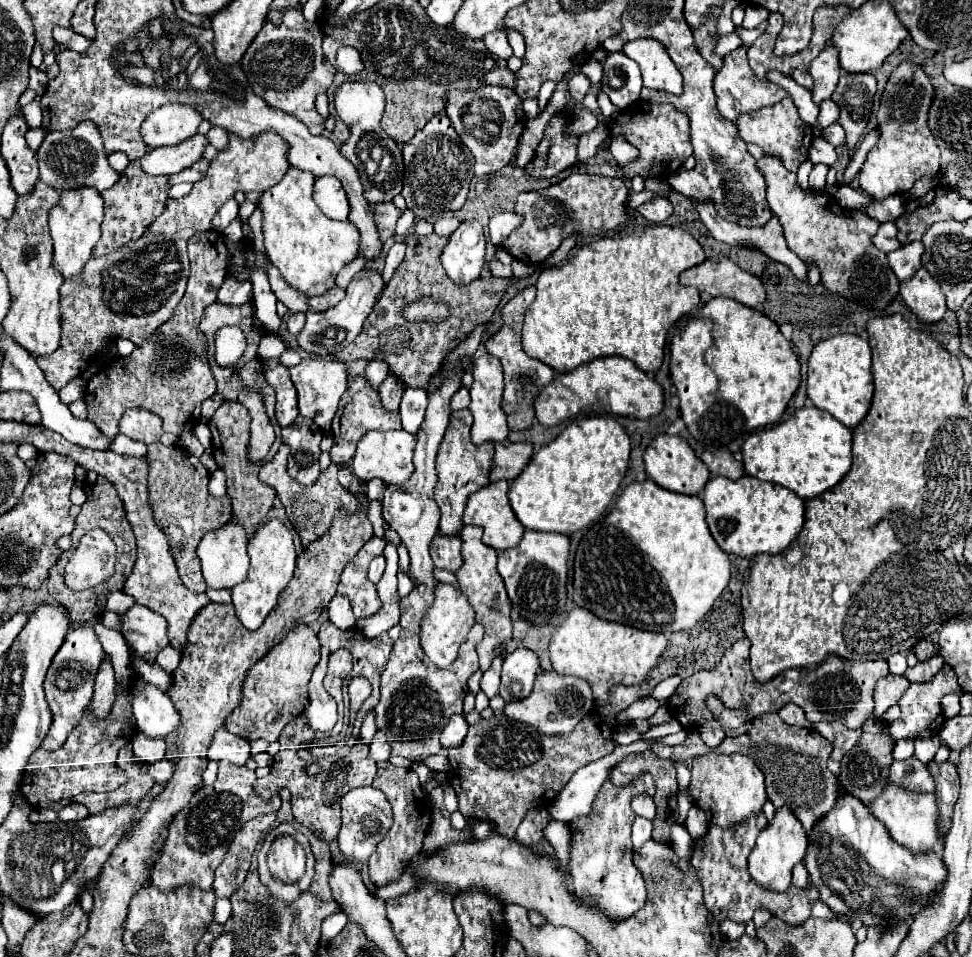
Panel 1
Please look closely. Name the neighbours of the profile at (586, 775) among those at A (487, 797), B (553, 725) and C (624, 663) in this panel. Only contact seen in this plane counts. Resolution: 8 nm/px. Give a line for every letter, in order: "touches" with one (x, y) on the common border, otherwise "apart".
A: touches (578, 770)
B: apart
C: apart

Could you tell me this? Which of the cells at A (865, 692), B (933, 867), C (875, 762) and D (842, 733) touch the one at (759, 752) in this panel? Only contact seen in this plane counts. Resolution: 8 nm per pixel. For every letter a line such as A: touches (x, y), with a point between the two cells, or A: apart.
A: touches (751, 724)
B: touches (826, 812)
C: touches (839, 783)
D: touches (830, 752)

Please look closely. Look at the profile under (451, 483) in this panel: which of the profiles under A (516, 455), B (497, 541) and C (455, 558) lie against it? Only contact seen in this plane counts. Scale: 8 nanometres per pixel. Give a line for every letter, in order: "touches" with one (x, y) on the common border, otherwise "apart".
A: touches (493, 462)
B: touches (468, 498)
C: touches (447, 535)

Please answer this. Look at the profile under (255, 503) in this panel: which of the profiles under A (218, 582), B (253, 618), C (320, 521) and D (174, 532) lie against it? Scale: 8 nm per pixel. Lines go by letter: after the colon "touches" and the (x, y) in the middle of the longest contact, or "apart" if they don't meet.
A: touches (242, 528)
B: touches (257, 529)
C: touches (266, 483)
D: touches (230, 506)

